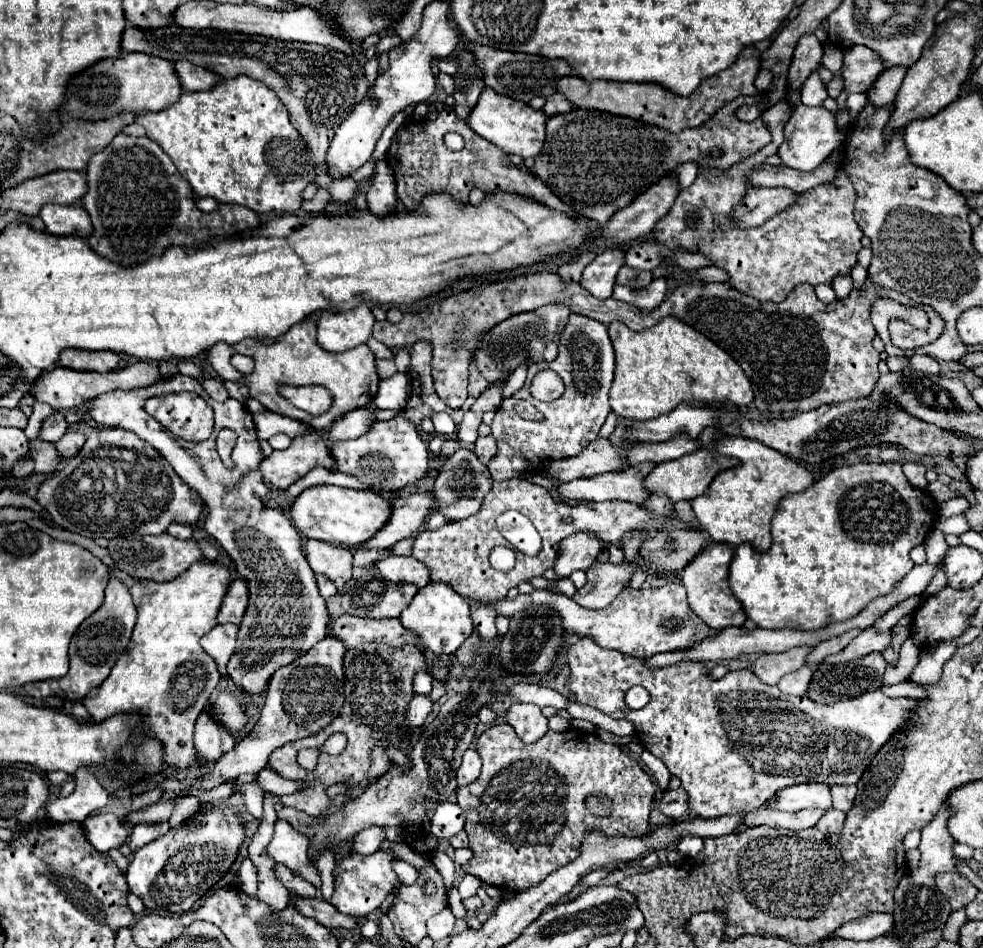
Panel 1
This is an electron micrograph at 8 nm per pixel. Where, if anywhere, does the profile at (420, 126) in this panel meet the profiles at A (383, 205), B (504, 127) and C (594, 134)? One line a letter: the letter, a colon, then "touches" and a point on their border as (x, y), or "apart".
A: touches (395, 180)
B: touches (485, 138)
C: touches (552, 191)

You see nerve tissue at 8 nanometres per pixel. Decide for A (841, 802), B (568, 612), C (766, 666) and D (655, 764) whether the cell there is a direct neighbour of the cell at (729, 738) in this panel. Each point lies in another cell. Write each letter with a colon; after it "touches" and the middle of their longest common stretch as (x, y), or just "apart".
A: touches (842, 784)
B: touches (612, 649)
C: touches (761, 680)
D: touches (660, 760)

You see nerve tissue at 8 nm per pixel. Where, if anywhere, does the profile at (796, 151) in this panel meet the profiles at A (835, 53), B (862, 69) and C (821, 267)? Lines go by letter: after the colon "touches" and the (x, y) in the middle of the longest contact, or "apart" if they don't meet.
A: apart
B: apart
C: touches (783, 130)

